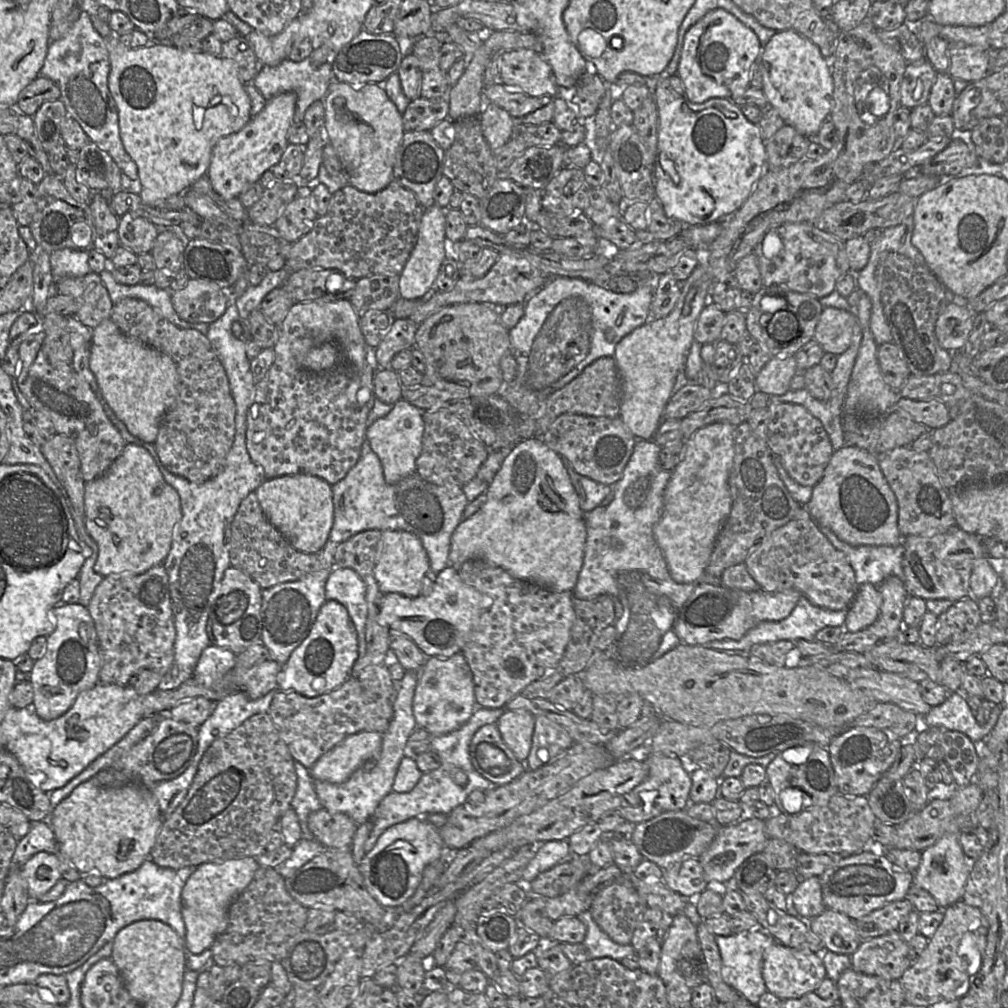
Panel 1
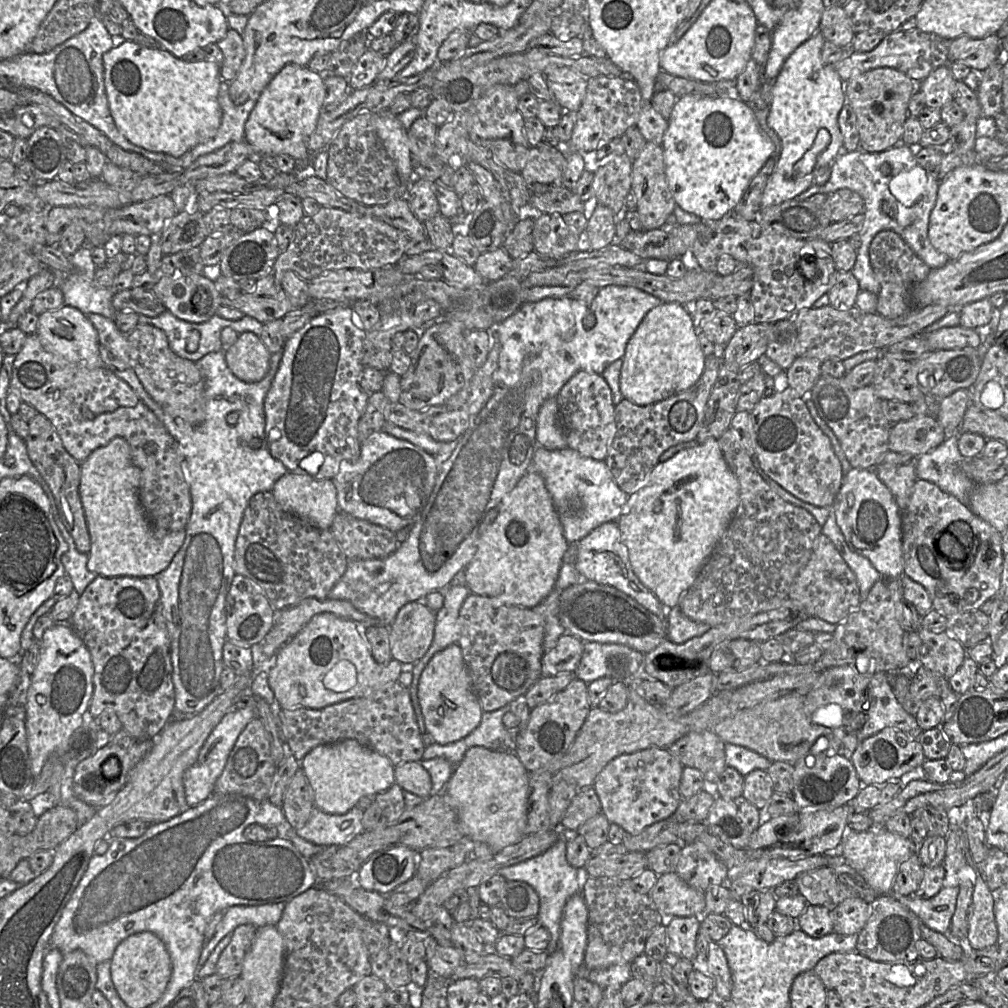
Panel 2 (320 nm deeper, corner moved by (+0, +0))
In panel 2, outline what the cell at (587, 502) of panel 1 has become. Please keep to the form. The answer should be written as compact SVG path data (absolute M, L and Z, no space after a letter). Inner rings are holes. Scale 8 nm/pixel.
M538 444L527 472L542 476L569 543L579 541L605 522L617 521L628 500L604 460L584 457L570 447L549 450Z

